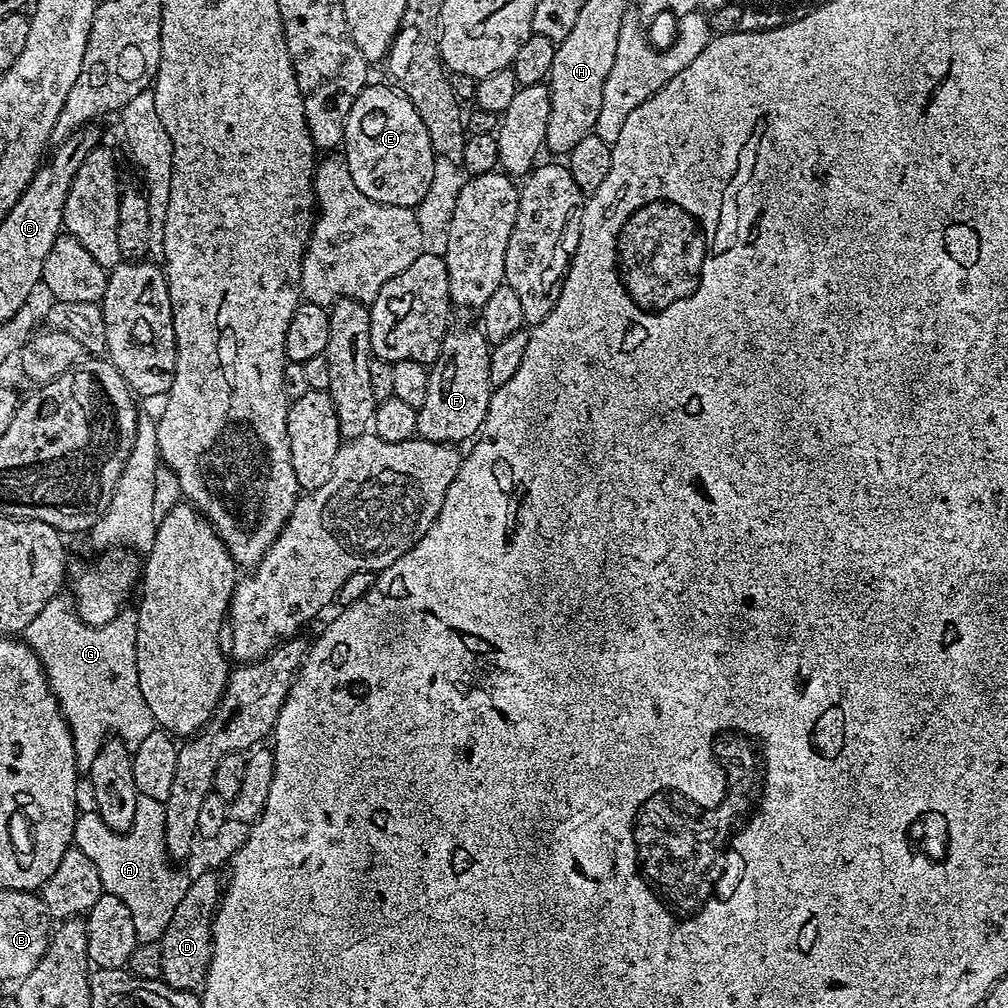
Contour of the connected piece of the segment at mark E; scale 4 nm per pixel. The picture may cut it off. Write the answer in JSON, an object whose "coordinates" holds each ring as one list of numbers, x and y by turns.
{"coordinates":[[369,83,350,106,342,145,342,159,350,166,354,186,386,206,415,209,426,196,433,181,436,152,426,134,418,110,395,87]]}

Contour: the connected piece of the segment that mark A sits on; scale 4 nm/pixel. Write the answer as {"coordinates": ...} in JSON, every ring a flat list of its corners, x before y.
{"coordinates":[[145,796,139,797,137,816,128,832,110,830,95,810,89,810,77,815,72,835,74,846,82,850,82,854,94,862,94,866,98,866,105,892,126,902,126,910,130,910,130,918,134,918,136,939,142,944,160,941,190,883,190,876,172,869,174,864,164,844,165,838,164,801]]}

